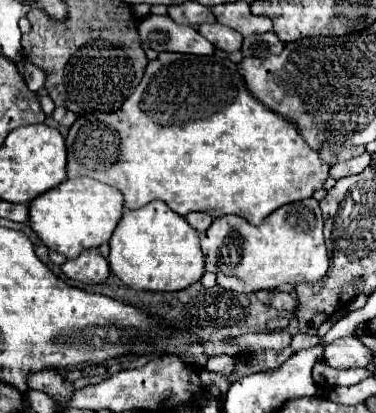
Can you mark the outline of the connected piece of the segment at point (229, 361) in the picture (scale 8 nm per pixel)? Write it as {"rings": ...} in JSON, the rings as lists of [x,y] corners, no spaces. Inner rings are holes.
{"rings":[[[228,355],[212,357],[212,359],[208,359],[206,369],[214,371],[214,373],[222,373],[222,377],[232,377],[234,375],[234,357],[228,357]]]}

